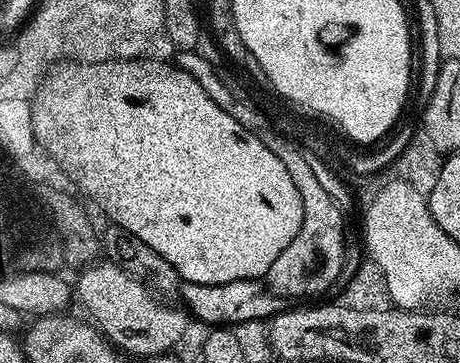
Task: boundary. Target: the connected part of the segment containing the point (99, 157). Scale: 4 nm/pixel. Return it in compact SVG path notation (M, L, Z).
M171 61L168 66L159 66L159 62L115 62L115 66L67 66L67 70L59 70L59 74L51 74L51 78L47 78L47 86L43 86L43 90L39 90L39 102L35 102L35 130L39 130L37 140L40 147L55 154L55 158L59 158L59 162L63 162L63 166L67 166L67 170L71 170L71 174L75 174L75 178L87 178L87 186L95 186L95 196L99 197L102 202L111 202L111 210L119 210L119 218L127 218L127 227L135 226L135 234L147 237L148 244L154 246L155 250L163 254L163 258L179 271L180 279L194 280L197 284L229 284L233 280L245 280L246 278L262 279L269 272L273 260L277 260L277 256L281 256L281 252L285 252L285 248L289 248L293 236L297 236L297 232L301 228L303 219L301 192L297 192L297 184L293 184L293 176L289 176L285 164L281 164L281 160L277 160L277 156L273 156L273 152L269 152L269 148L256 131L237 124L237 120L233 120L233 116L229 116L229 112L225 112L225 108L213 104L213 100L209 100L205 88L201 88L201 84L197 84L197 80L193 80L193 76L189 76L189 72L185 72L174 61Z

